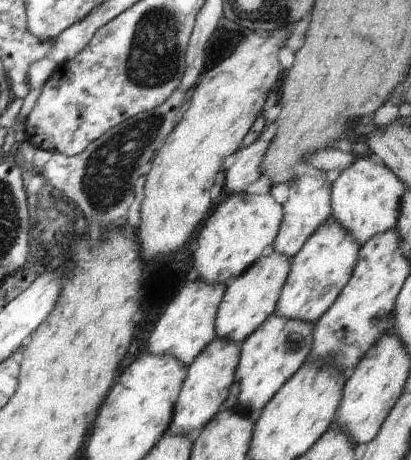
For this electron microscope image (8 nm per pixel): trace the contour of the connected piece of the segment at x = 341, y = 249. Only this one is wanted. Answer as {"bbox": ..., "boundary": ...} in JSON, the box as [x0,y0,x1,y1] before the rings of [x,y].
{"bbox":[277,217,360,323],"boundary":[[[329,217],[292,258],[292,270],[282,290],[277,314],[288,319],[316,323],[337,302],[357,260],[360,244],[342,227],[337,217]]]}

